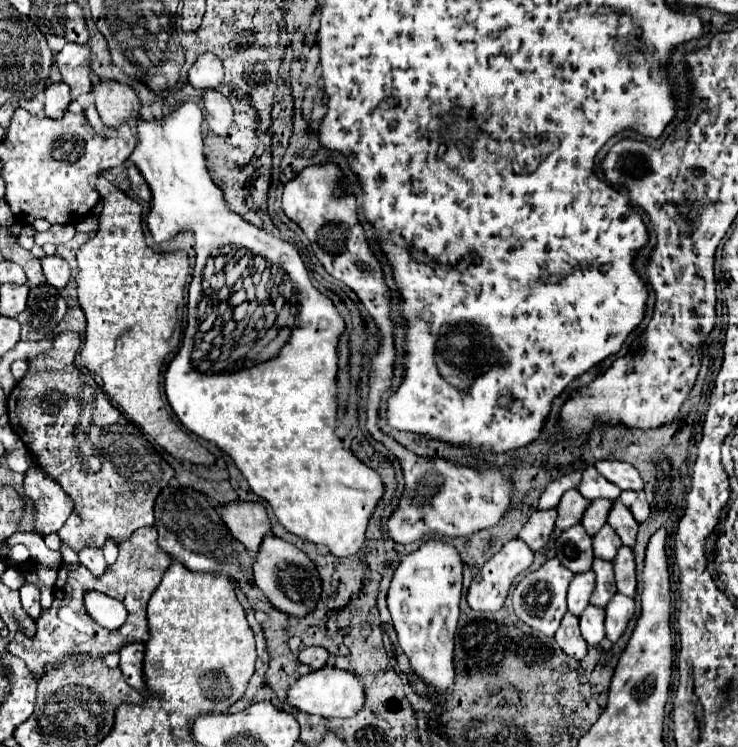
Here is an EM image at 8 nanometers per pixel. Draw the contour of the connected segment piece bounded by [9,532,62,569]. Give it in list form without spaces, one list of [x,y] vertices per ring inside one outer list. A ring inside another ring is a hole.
[[[16,532],[15,535],[9,537],[11,545],[17,543],[25,543],[30,552],[32,560],[35,559],[37,564],[46,567],[58,569],[62,565],[62,556],[60,551],[50,550],[39,534],[35,532]]]

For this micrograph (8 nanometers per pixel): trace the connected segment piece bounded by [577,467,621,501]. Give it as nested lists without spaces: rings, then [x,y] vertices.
[[[587,467],[585,471],[583,471],[583,477],[581,477],[581,483],[579,483],[579,493],[585,497],[585,499],[589,499],[589,501],[593,501],[593,499],[599,499],[599,497],[603,497],[603,499],[609,499],[609,501],[615,501],[617,497],[619,497],[619,489],[615,489],[615,485],[611,485],[605,477],[599,477],[599,473],[597,473],[597,469],[595,467]]]

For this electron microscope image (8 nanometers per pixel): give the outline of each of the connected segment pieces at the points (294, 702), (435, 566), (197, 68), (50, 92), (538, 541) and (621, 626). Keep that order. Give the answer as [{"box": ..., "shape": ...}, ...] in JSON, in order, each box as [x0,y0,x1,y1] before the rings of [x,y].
[{"box":[287,665,365,719],"shape":[[[325,665],[319,671],[311,671],[299,677],[287,691],[287,703],[295,707],[297,711],[327,717],[327,719],[329,717],[355,717],[355,713],[359,713],[365,703],[363,683],[351,671]]]},{"box":[387,539,463,689],"shape":[[[429,539],[421,543],[419,549],[415,549],[413,553],[407,553],[401,559],[399,567],[393,573],[389,593],[387,593],[387,605],[393,617],[395,631],[399,635],[399,645],[409,657],[415,673],[427,685],[433,685],[439,689],[449,689],[455,675],[453,673],[453,637],[455,637],[455,627],[459,619],[461,589],[463,589],[463,561],[459,551],[449,543],[443,543],[439,539]]]},{"box":[189,53,223,91],"shape":[[[203,53],[197,57],[193,67],[189,69],[189,83],[197,91],[217,89],[223,83],[223,65],[221,59],[213,53]]]},{"box":[45,83,69,117],"shape":[[[49,83],[45,87],[45,115],[47,117],[59,117],[59,113],[65,113],[69,105],[69,87],[61,83]]]},{"box":[517,509,557,551],"shape":[[[537,509],[537,511],[533,511],[529,521],[525,523],[525,527],[519,531],[517,539],[527,543],[527,547],[531,551],[539,551],[549,541],[549,535],[555,527],[555,519],[557,519],[555,509],[549,509],[549,511],[539,511]]]},{"box":[605,593,635,641],"shape":[[[621,593],[613,595],[605,607],[605,635],[609,641],[617,641],[625,631],[631,615],[635,611],[635,601],[623,597]]]}]

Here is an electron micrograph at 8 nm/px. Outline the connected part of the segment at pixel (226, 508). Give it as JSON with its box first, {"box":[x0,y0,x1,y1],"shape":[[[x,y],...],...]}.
{"box":[221,501,271,557],"shape":[[[251,501],[225,503],[221,507],[221,519],[231,531],[231,535],[237,541],[241,541],[247,553],[253,557],[259,551],[263,537],[271,533],[271,523],[261,503],[251,503]]]}

